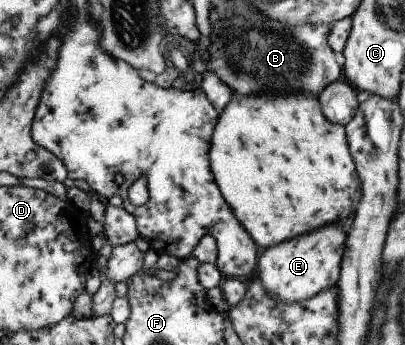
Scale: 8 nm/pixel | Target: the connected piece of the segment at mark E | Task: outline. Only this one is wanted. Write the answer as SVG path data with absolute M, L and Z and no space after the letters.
M327 225L299 239L263 249L259 255L257 277L268 294L277 296L283 303L303 302L338 282L340 263L344 251L343 233L339 225Z

